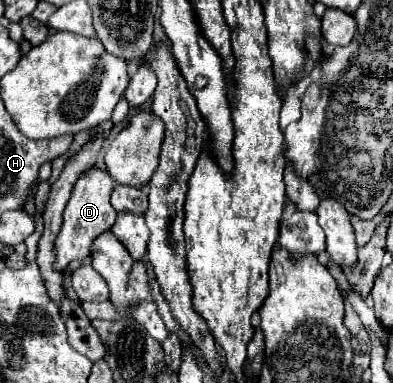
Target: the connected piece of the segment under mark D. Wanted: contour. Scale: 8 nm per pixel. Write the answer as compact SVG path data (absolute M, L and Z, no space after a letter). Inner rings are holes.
M98 167L86 171L74 185L72 189L72 197L66 205L66 211L64 211L64 223L62 223L62 229L56 237L56 269L64 269L64 265L68 265L70 261L74 259L84 259L86 255L92 253L92 241L100 235L100 233L106 233L112 223L116 221L116 211L112 209L110 205L110 193L112 193L112 187L114 187L114 179L100 171Z

